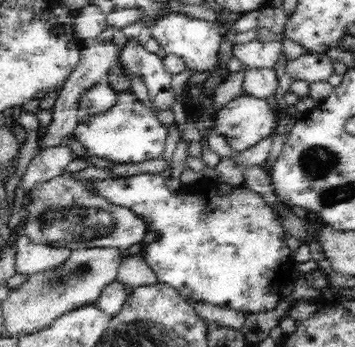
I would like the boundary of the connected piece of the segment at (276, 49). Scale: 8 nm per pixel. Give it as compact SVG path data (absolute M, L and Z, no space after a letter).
M256 39L246 44L232 47L232 55L247 68L274 69L284 51L284 44L279 41L261 42Z

